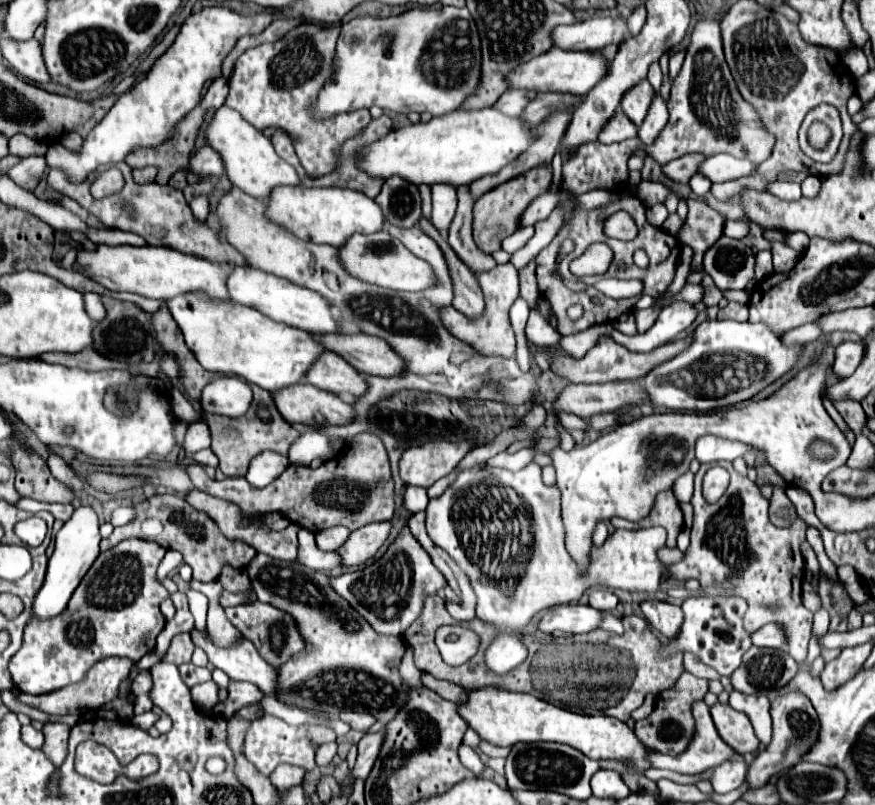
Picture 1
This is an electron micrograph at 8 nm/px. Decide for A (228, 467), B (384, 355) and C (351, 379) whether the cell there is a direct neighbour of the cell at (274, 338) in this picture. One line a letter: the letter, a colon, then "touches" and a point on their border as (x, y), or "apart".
A: touches (263, 388)
B: touches (320, 341)
C: touches (313, 363)

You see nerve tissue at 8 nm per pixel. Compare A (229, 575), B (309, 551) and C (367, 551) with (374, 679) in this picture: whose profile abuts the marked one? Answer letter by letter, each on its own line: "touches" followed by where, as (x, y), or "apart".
A: touches (249, 578)
B: touches (312, 568)
C: apart

